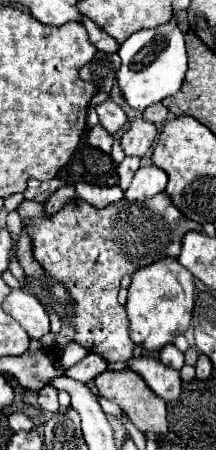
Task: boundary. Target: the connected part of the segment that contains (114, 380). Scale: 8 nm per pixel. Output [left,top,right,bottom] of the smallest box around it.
[94,368,168,434]

